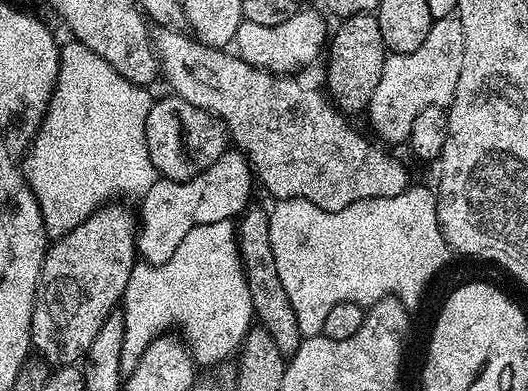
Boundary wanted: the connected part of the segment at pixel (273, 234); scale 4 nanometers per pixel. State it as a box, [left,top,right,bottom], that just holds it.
[269,186,451,337]

